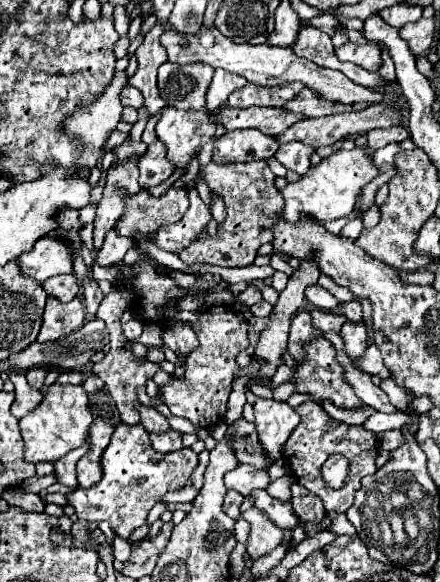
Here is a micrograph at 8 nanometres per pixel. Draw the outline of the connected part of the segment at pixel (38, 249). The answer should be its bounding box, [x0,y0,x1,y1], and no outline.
[18,237,72,283]

